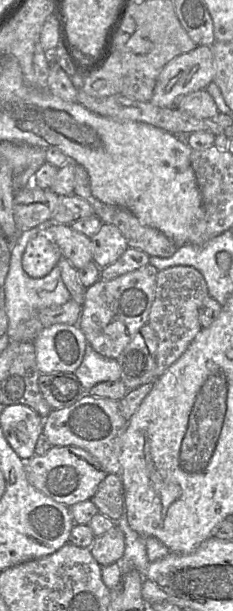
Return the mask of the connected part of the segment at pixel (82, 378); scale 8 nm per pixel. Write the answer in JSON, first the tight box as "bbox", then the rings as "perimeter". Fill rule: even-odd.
{"bbox":[74,344,121,391],"perimeter":[[[87,344],[80,366],[74,372],[86,391],[96,384],[117,381],[121,377],[121,368],[116,359],[104,357]]]}

